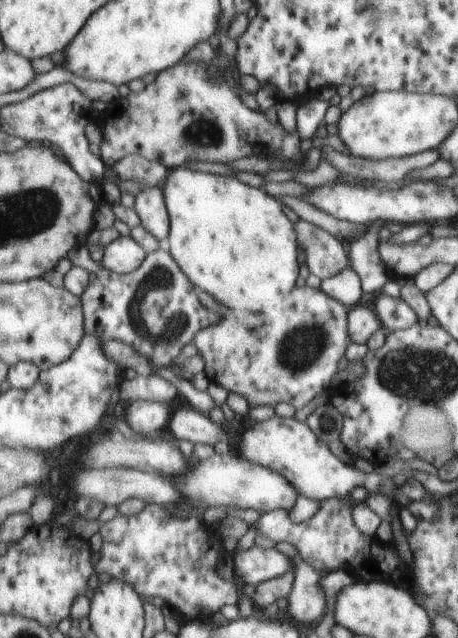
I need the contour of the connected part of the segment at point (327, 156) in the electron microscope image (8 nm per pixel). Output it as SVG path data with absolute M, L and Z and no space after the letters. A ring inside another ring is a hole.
M326 145L319 149L320 160L328 162L338 172L366 179L366 186L389 184L390 187L399 187L406 180L408 172L431 165L439 156L434 148L407 157L369 160L344 154Z

